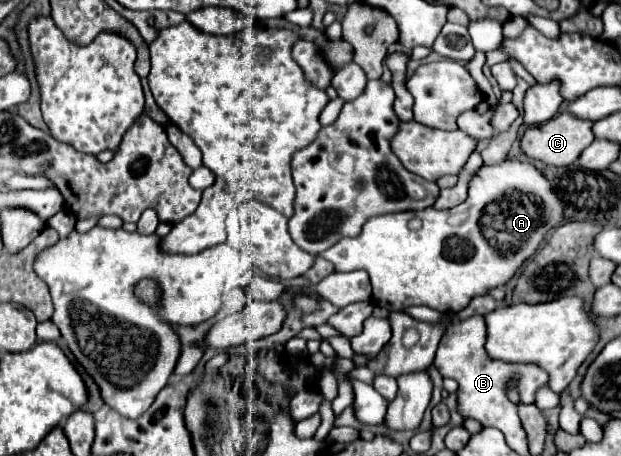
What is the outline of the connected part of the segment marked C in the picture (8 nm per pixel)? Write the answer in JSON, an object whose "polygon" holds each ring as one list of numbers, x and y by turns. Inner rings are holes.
{"polygon":[[561,112,545,124,531,126,521,140,521,148,533,160,541,160,553,166,571,166,573,162,577,162,583,148,587,148,595,140,591,132,591,124,593,124,591,120,581,120,581,118,575,118,571,112]]}

